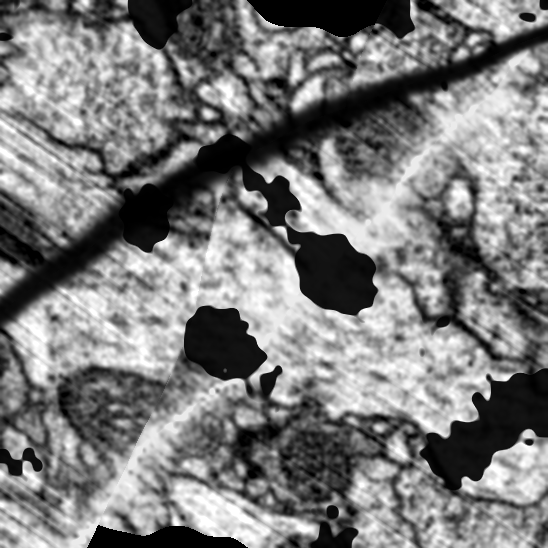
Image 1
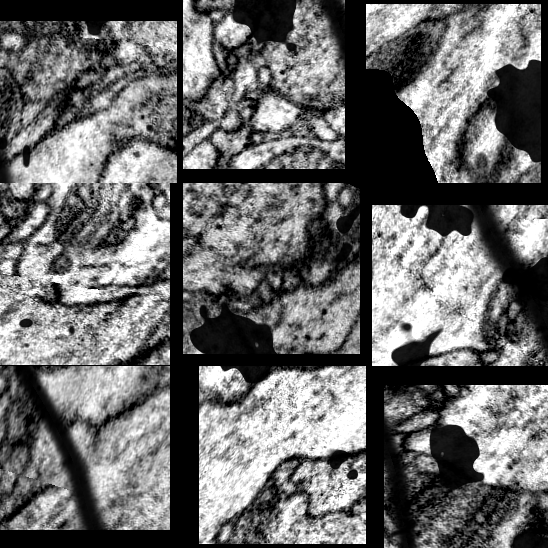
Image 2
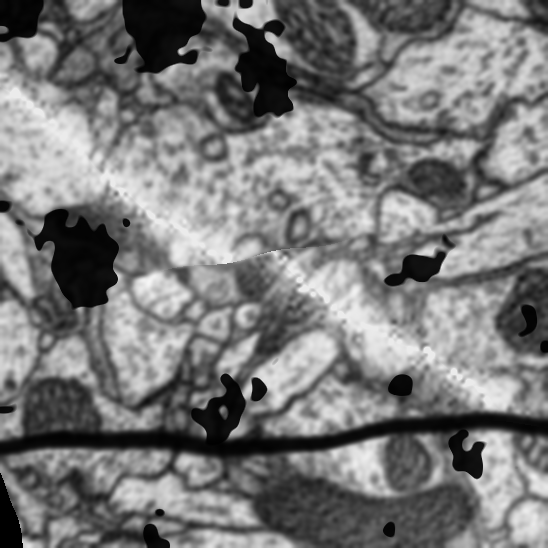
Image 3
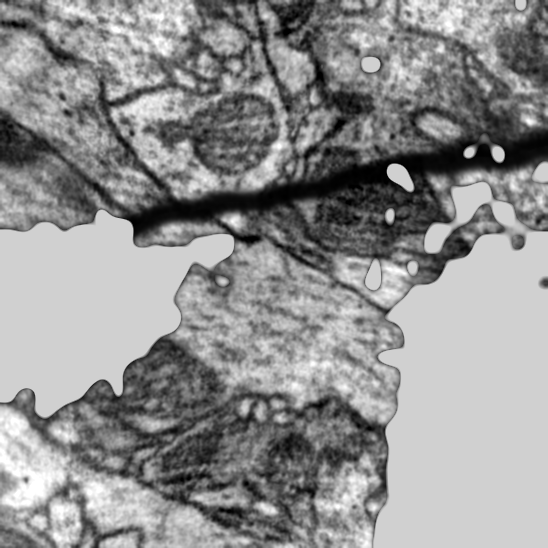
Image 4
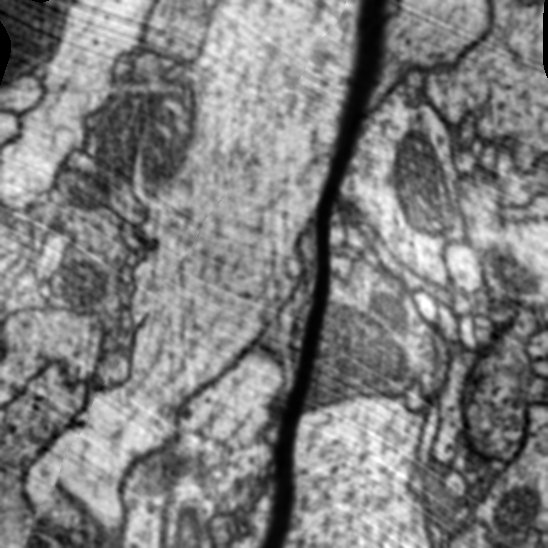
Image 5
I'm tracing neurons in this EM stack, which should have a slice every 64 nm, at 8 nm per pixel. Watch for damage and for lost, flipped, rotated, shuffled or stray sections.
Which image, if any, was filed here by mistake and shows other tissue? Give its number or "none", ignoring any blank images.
3

